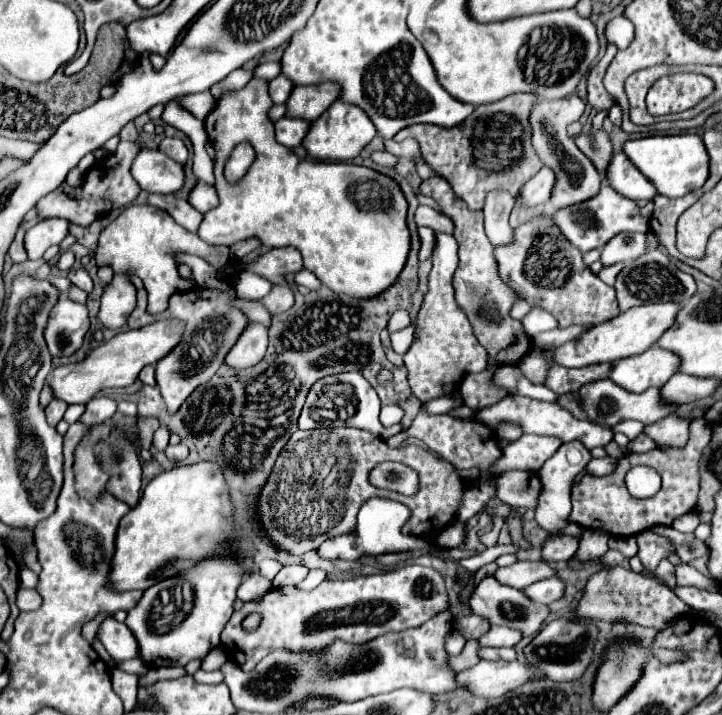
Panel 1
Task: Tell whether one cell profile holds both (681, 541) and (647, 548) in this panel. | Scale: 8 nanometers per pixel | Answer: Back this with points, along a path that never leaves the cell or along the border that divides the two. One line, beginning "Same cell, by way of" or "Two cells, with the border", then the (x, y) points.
Two cells, with the border (652, 529), (655, 534), (660, 534), (672, 540), (676, 553)

